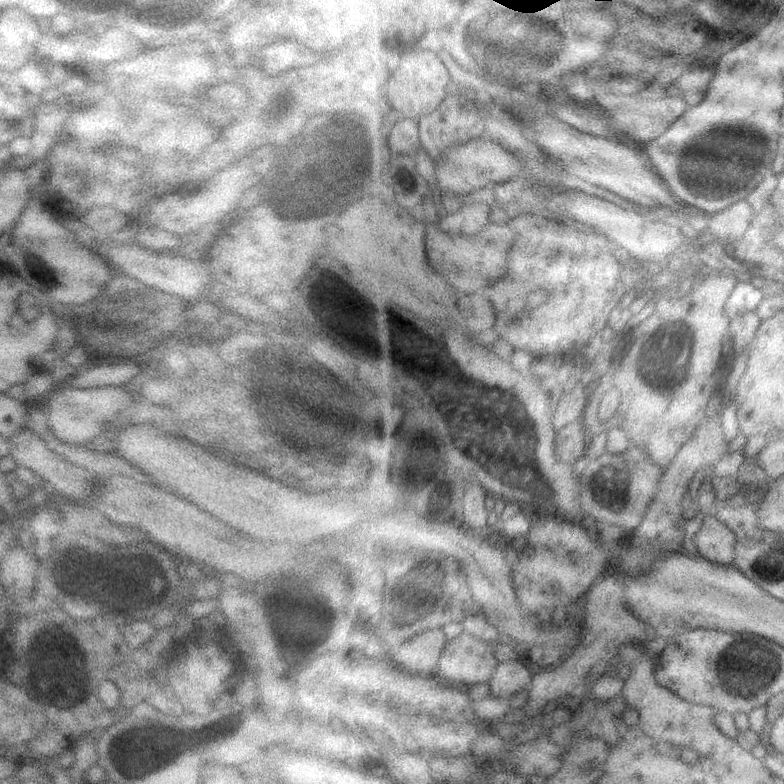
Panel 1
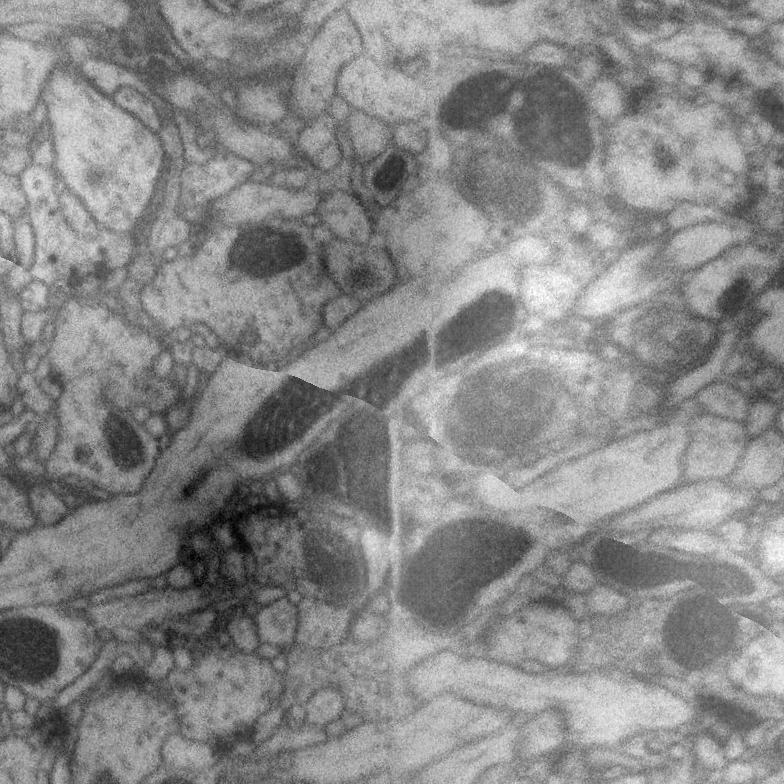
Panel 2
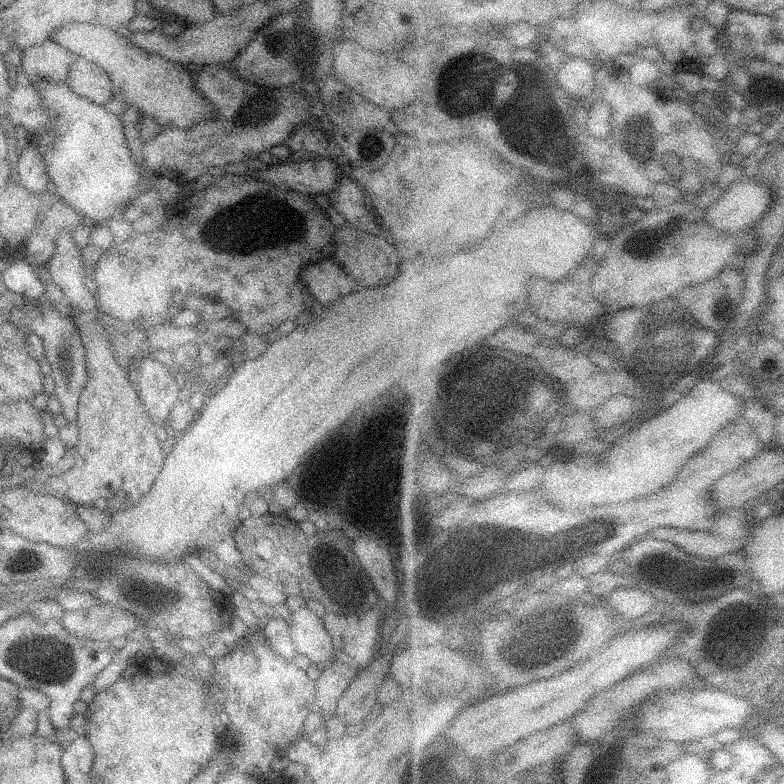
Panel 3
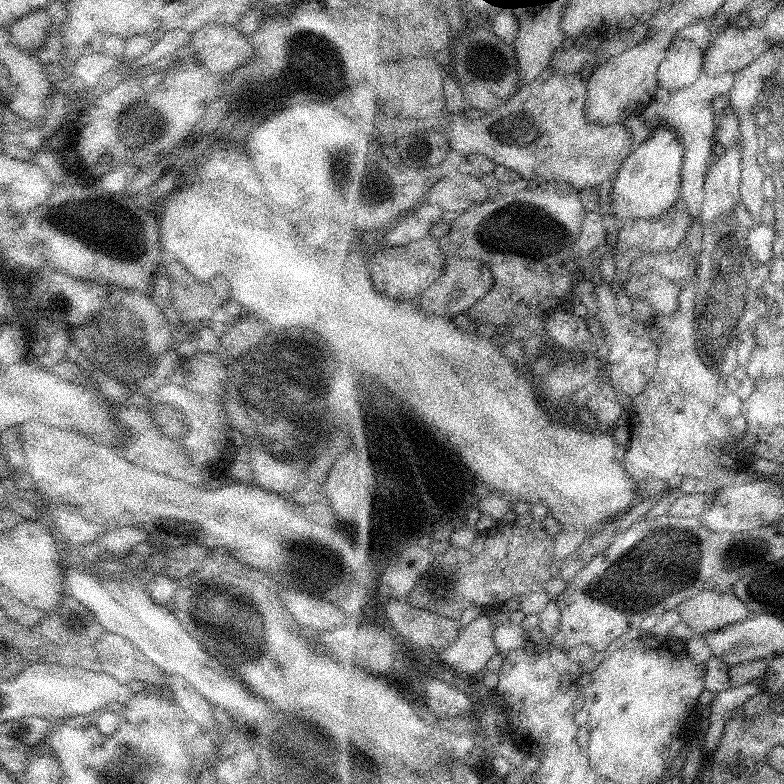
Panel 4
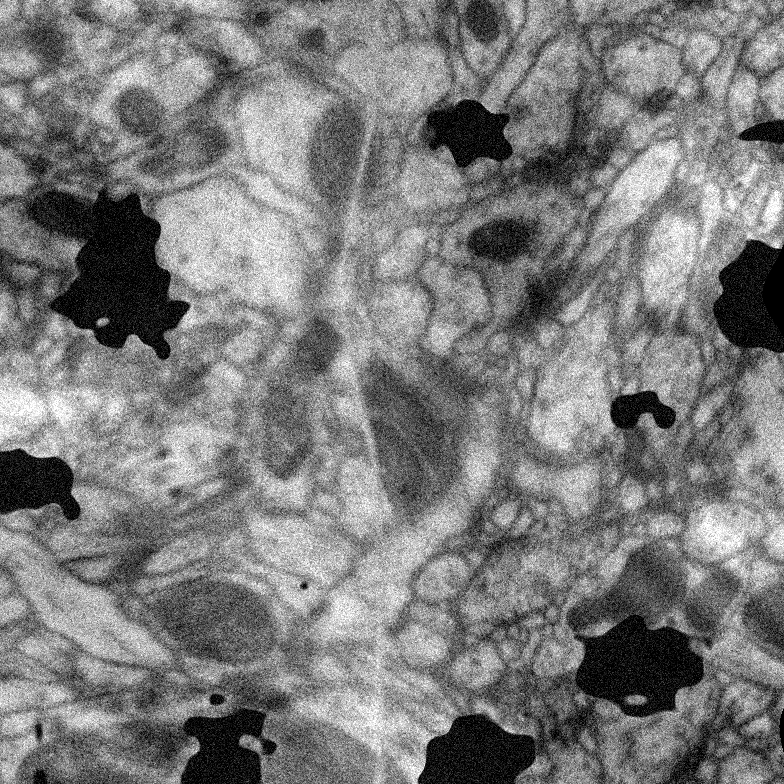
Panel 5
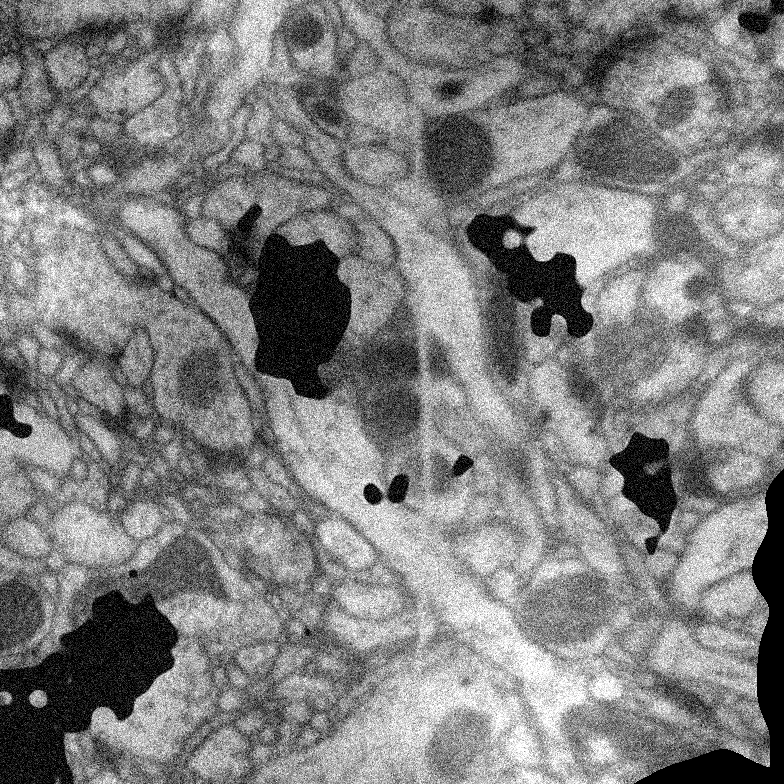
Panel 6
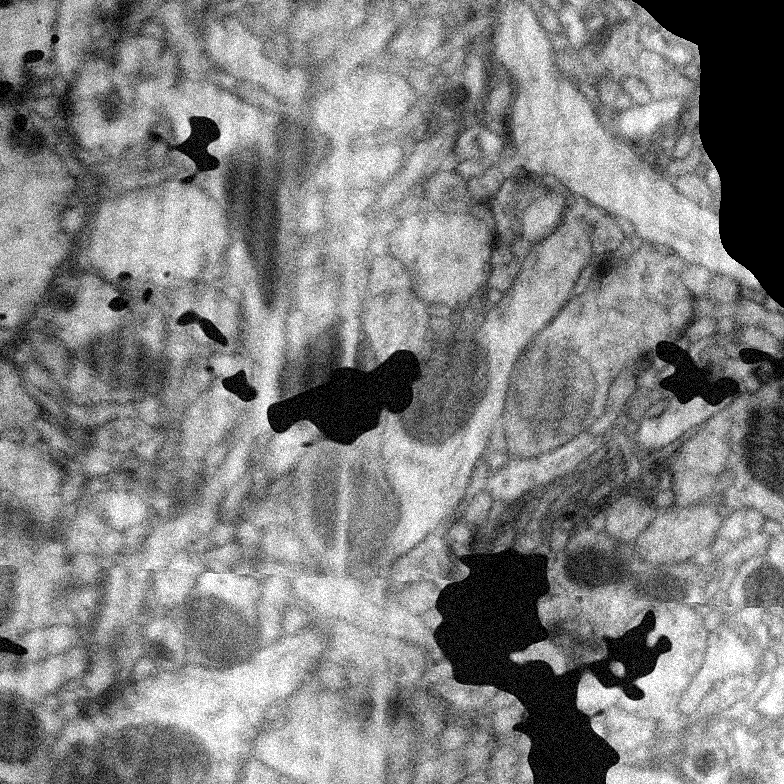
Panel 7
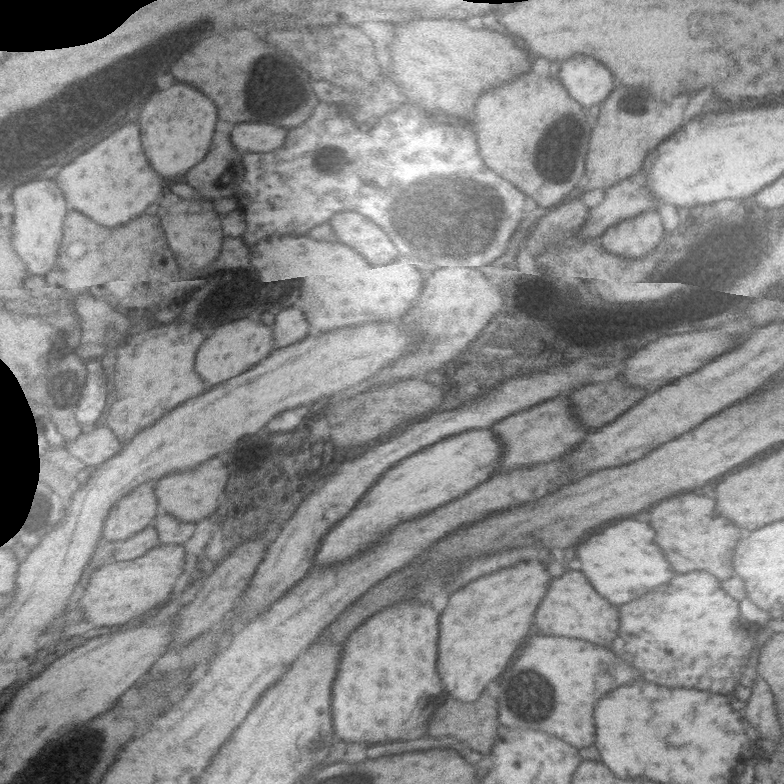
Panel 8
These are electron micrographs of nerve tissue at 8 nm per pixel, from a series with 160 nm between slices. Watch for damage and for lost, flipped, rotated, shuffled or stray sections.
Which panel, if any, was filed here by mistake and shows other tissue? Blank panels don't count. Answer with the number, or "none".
8

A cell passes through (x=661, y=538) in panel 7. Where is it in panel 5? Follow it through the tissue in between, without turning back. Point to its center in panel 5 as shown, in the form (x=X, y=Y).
(x=717, y=531)

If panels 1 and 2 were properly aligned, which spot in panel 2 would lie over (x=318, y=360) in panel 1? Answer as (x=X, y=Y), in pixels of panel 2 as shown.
(x=495, y=368)

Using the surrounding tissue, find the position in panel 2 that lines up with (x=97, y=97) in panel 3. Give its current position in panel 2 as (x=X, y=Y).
(x=131, y=115)

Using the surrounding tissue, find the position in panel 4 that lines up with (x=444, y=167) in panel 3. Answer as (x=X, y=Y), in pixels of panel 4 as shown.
(x=339, y=157)

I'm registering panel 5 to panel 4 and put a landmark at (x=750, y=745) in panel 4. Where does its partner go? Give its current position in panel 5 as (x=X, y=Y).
(x=751, y=782)

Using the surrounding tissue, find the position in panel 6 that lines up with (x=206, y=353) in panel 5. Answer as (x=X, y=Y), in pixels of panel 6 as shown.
(x=566, y=344)

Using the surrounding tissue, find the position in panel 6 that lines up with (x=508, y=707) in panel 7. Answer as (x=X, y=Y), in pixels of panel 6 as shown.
(x=316, y=697)

